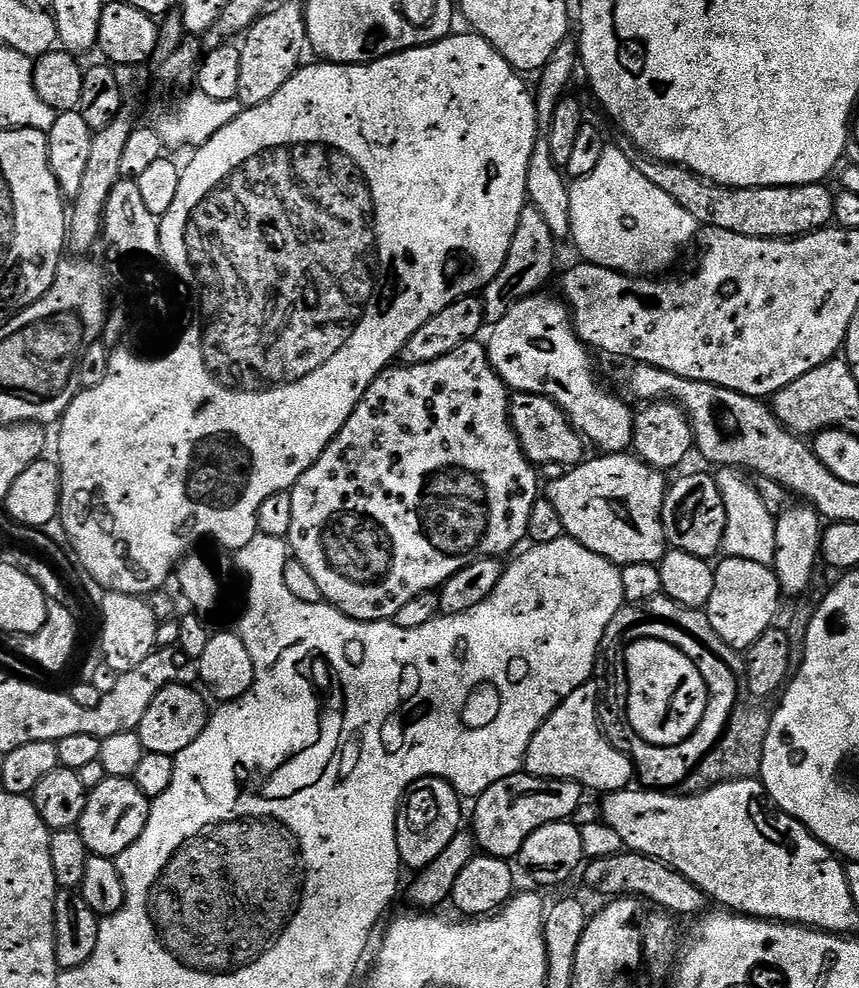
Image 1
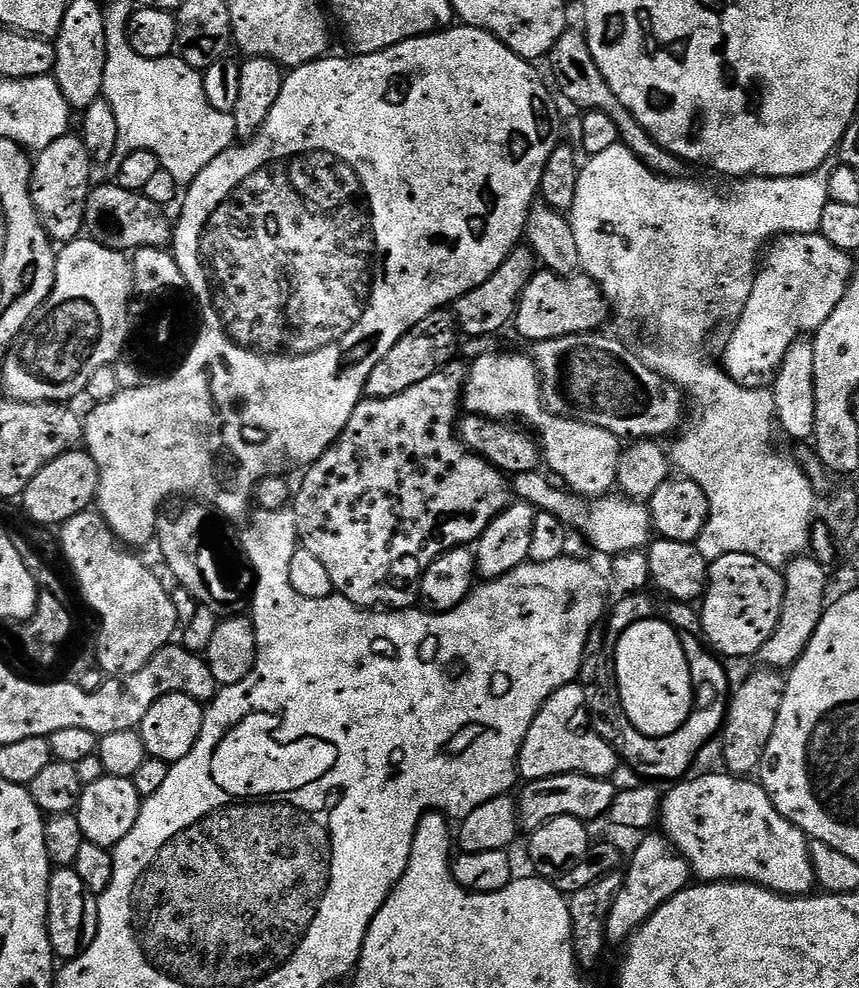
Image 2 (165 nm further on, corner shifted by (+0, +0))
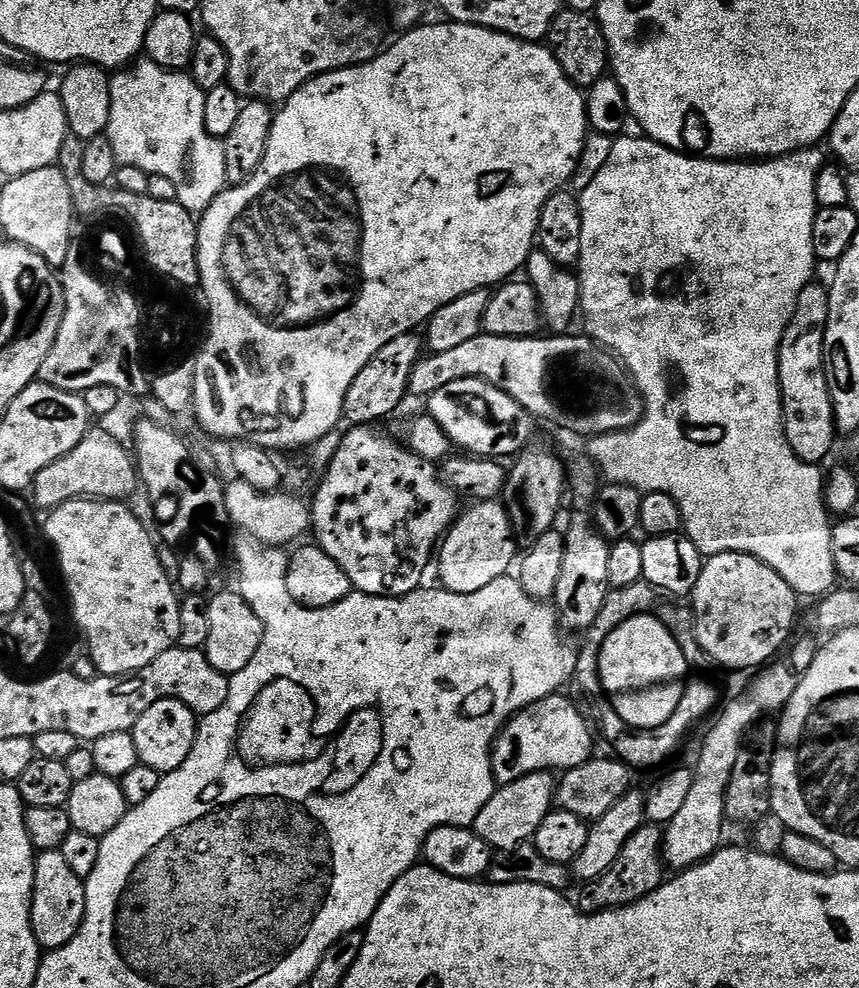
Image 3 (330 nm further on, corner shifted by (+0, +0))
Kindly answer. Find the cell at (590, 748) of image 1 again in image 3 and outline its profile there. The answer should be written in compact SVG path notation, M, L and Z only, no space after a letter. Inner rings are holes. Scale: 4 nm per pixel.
M567 695L547 696L517 712L500 730L492 745L492 773L497 785L509 784L531 772L577 768L594 756L594 737L581 709Z

